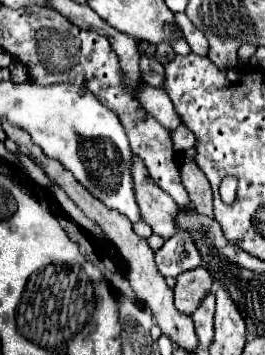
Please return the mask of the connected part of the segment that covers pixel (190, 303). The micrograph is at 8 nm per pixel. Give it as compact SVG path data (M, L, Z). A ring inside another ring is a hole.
M203 266L177 276L177 284L173 288L177 310L193 314L201 304L201 300L211 292L211 286L213 286L213 276L209 276L209 270Z

